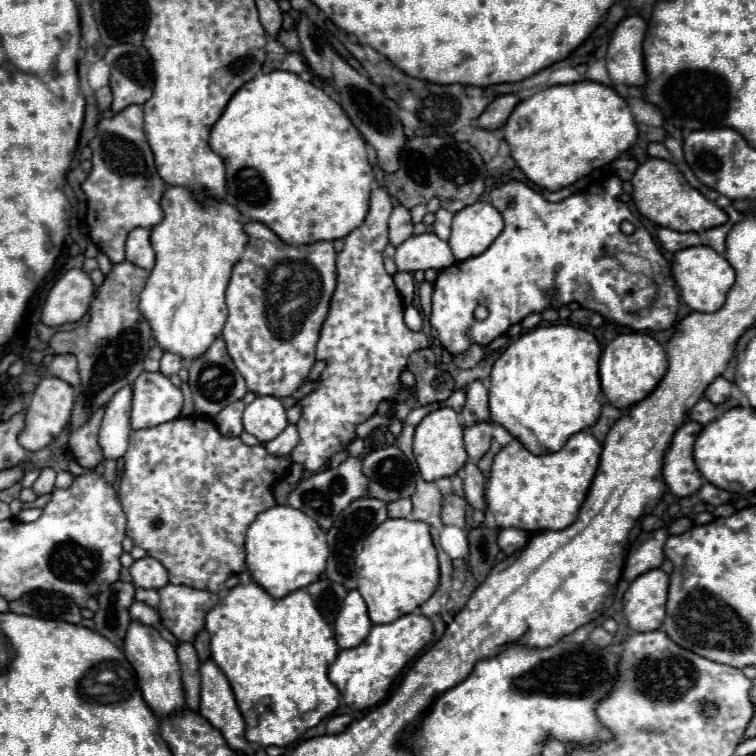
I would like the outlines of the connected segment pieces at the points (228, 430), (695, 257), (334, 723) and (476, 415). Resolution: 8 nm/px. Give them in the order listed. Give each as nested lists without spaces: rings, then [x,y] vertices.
[[[235,401],[231,405],[227,405],[217,417],[215,417],[215,425],[217,429],[227,435],[227,437],[239,437],[243,433],[243,423],[241,423],[241,415],[243,415],[243,401]]]
[[[705,245],[687,247],[687,249],[677,251],[673,257],[671,271],[673,271],[673,279],[681,291],[681,299],[693,311],[703,311],[703,313],[713,313],[713,311],[721,309],[729,289],[735,283],[735,269],[729,265],[729,261]]]
[[[333,715],[327,721],[327,733],[341,733],[341,731],[347,729],[349,723],[351,723],[351,717],[349,715]]]
[[[473,381],[467,387],[467,403],[461,411],[461,417],[465,419],[465,425],[471,425],[475,421],[491,421],[489,419],[489,397],[487,387],[483,381]]]

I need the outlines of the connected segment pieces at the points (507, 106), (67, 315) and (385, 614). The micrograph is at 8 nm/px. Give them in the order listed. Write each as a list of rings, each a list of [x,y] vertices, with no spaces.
[[[509,93],[509,95],[499,95],[493,103],[489,103],[489,107],[483,111],[483,115],[479,117],[479,125],[483,129],[499,129],[503,127],[503,123],[507,121],[509,113],[513,111],[513,107],[521,101],[519,95]]]
[[[81,269],[67,271],[49,291],[43,305],[41,323],[57,327],[63,323],[77,323],[87,313],[91,295],[95,291],[93,281]]]
[[[387,519],[383,521],[363,542],[363,551],[355,559],[355,573],[359,581],[361,597],[367,603],[369,617],[373,623],[393,623],[401,615],[413,613],[419,605],[423,605],[439,585],[439,561],[437,551],[431,543],[429,525],[423,521],[409,519]]]

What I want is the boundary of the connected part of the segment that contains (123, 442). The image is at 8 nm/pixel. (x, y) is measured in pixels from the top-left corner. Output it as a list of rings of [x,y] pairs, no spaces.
[[[123,387],[111,397],[111,401],[105,407],[105,417],[99,429],[99,447],[103,459],[119,459],[127,451],[127,441],[131,433],[131,393],[131,387]]]

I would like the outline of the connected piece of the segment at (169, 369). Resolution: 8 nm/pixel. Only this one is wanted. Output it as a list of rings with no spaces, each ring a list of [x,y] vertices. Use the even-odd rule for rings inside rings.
[[[165,353],[163,359],[161,359],[161,373],[167,375],[167,377],[171,377],[171,375],[175,375],[175,373],[183,367],[183,363],[185,363],[185,361],[183,361],[179,355]]]

